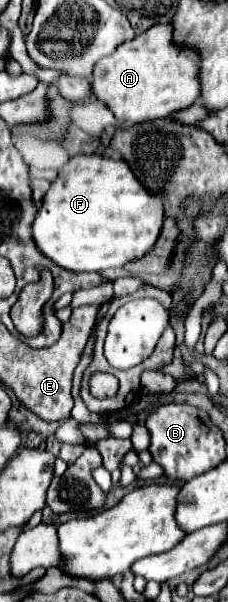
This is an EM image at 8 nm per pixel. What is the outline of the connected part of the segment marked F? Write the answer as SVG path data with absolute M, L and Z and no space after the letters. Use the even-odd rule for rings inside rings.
M101 154L73 156L61 170L59 178L51 184L43 204L33 222L33 238L39 250L61 268L73 272L99 272L107 268L121 268L135 258L145 256L157 242L165 220L163 200L149 194L137 180L133 170L123 158L103 158Z

